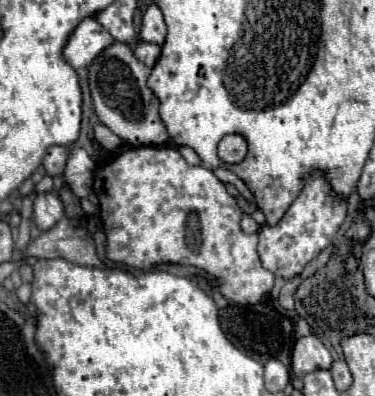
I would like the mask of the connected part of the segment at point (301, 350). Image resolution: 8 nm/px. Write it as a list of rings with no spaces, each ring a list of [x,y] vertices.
[[[316,336],[298,338],[292,350],[292,372],[304,376],[318,368],[330,368],[332,356],[328,348]]]

